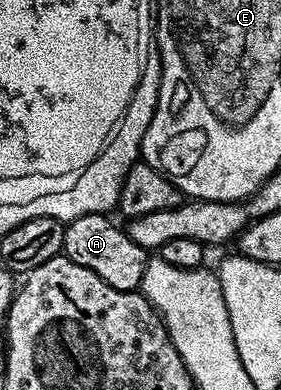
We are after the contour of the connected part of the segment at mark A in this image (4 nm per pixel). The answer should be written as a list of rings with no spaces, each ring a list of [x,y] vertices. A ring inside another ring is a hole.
[[[97,212],[84,214],[80,218],[69,221],[66,224],[62,252],[72,262],[76,262],[76,266],[84,266],[84,270],[92,270],[92,274],[108,282],[108,286],[125,292],[137,292],[142,286],[148,250],[132,242],[125,227],[117,228],[110,219],[109,215]]]

